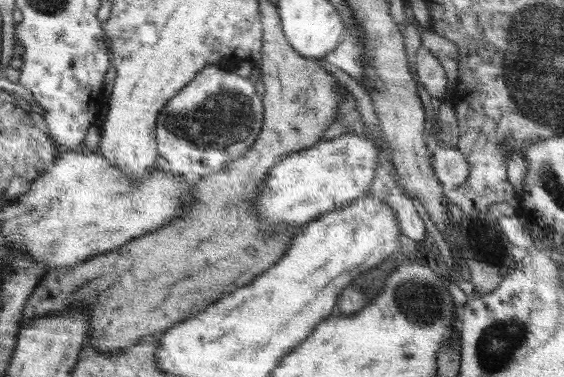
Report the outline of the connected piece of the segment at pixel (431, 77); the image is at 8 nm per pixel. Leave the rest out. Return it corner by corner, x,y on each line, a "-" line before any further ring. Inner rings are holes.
423,46
416,54
417,72
425,90
432,98
441,100
447,91
447,77
439,60

